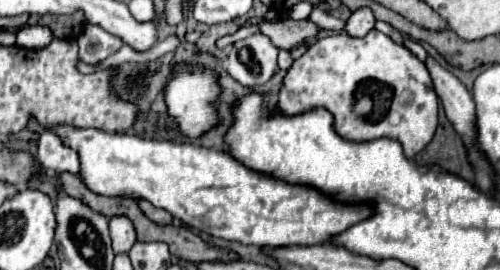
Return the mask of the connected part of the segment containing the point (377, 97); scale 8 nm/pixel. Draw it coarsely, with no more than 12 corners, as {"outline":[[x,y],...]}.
{"outline":[[382,31],[318,39],[280,115],[326,109],[354,143],[434,137],[428,67]]}

